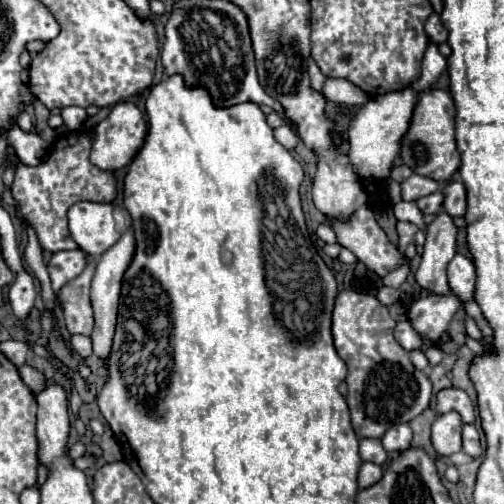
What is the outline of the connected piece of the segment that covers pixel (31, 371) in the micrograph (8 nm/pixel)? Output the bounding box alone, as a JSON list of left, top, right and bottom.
[18,364,48,394]

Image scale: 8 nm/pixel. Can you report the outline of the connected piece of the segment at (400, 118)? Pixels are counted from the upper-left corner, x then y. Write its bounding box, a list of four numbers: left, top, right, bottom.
[348,88,420,178]

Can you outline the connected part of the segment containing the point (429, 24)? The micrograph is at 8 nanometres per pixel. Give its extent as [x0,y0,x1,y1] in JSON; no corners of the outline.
[426,12,448,44]

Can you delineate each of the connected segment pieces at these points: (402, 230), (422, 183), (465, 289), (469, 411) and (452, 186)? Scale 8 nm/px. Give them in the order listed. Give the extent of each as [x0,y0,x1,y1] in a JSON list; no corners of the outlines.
[[396,222,419,252],[402,174,440,200],[448,254,490,340],[436,386,476,424],[442,178,466,216]]

